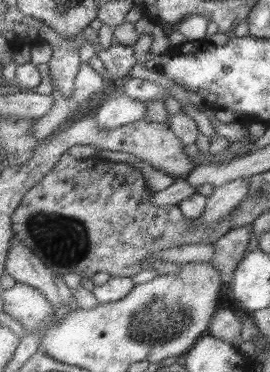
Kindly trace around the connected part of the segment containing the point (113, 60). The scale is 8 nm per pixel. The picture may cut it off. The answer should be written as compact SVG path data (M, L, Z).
M114 40L107 49L96 47L97 57L117 85L128 78L129 70L135 65L132 49L133 46L118 44Z

